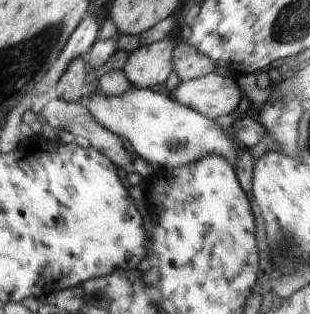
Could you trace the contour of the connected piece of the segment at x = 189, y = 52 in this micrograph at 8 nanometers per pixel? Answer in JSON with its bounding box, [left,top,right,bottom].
[174,42,215,80]

